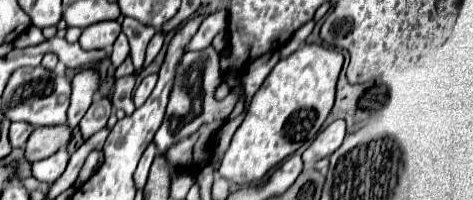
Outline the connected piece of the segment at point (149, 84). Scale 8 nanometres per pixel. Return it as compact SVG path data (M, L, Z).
M157 74L145 76L145 78L141 80L141 84L137 86L137 90L135 90L135 94L133 94L133 102L135 102L137 108L149 98L149 94L151 94L153 88L155 88L155 82L157 82Z

